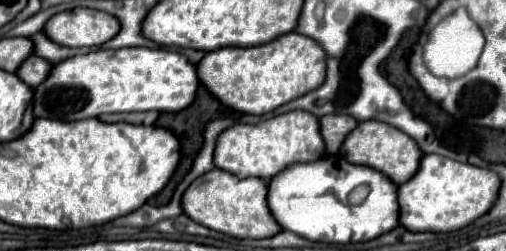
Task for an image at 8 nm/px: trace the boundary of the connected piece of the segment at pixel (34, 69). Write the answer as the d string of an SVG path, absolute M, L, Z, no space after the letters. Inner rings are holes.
M30 55L16 71L16 75L30 87L36 87L40 85L46 77L48 77L48 71L50 71L52 63L48 63L46 59L42 57L36 57L36 55Z

